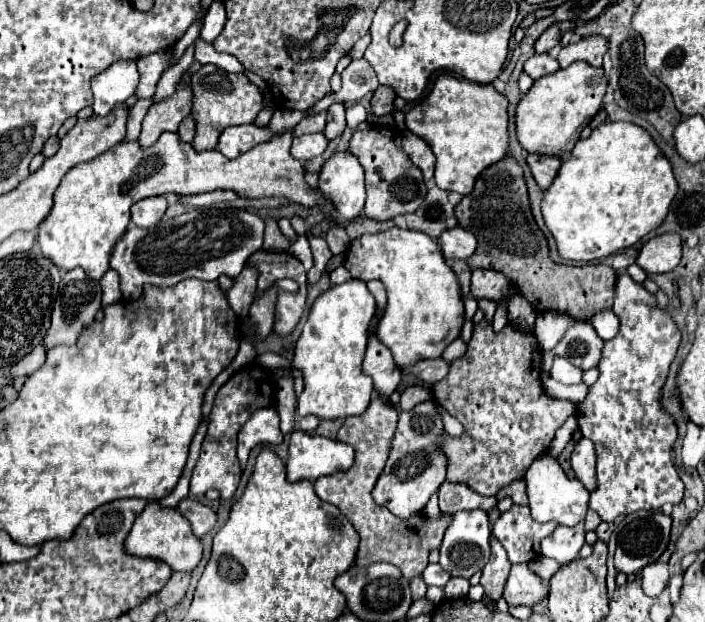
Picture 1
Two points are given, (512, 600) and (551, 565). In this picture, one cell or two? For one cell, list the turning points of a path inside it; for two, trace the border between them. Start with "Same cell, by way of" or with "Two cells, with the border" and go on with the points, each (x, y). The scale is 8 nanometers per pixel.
Two cells, with the border (528, 563), (529, 568), (533, 572), (535, 572), (535, 574), (537, 574), (539, 578), (542, 578), (544, 580), (544, 583), (547, 584)

